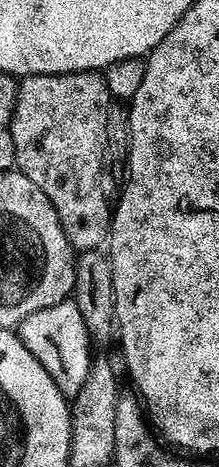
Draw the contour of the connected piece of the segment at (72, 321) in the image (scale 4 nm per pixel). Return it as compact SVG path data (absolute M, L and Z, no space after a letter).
M68 299L53 303L53 307L41 307L33 311L33 315L25 315L17 332L29 355L33 355L33 359L37 359L37 363L41 363L45 371L49 371L61 395L73 399L77 391L81 391L81 383L85 381L93 356L92 339L87 334L84 320L81 319L81 311L77 311L77 303Z

